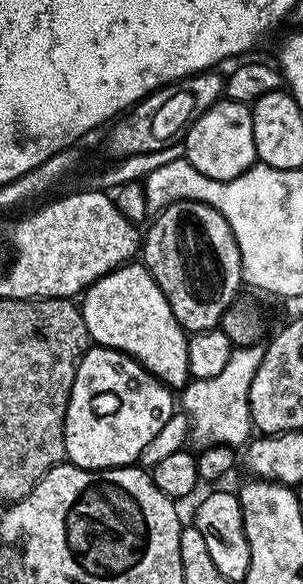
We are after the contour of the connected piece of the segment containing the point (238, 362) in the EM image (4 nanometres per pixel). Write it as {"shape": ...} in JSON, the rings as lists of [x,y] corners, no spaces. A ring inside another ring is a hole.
{"shape":[[[257,343],[243,347],[234,347],[231,359],[228,360],[226,368],[220,374],[215,374],[215,378],[190,379],[189,383],[179,392],[179,404],[186,416],[189,418],[192,439],[198,440],[198,445],[208,446],[210,444],[228,444],[230,446],[248,445],[255,429],[251,418],[251,406],[249,405],[249,395],[251,394],[251,382],[255,382],[255,373],[259,366],[263,366],[263,354],[265,344]]]}

